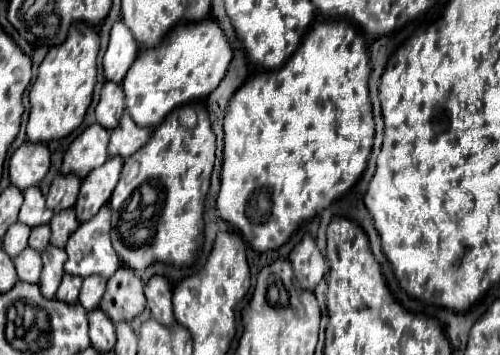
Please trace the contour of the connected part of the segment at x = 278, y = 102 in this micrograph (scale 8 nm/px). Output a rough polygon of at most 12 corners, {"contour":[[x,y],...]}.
{"contour":[[318,23],[224,117],[216,209],[254,251],[364,173],[364,35]]}

